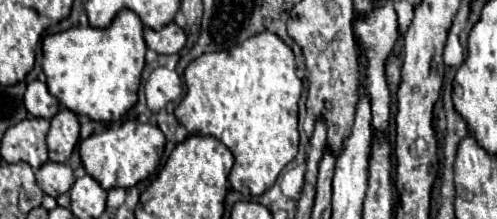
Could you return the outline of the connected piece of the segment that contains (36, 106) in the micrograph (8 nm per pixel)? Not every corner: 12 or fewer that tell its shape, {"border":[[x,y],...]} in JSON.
{"border":[[28,83],[24,105],[34,117],[52,119],[60,109],[46,83]]}

